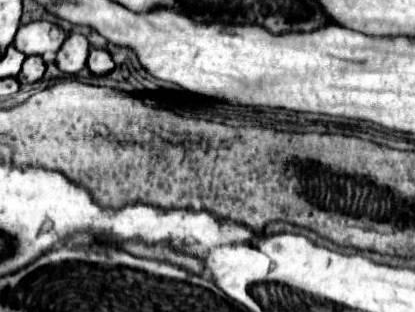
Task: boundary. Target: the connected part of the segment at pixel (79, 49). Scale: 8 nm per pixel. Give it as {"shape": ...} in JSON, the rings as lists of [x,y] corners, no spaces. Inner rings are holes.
{"shape":[[[71,34],[63,42],[63,46],[59,48],[55,64],[57,64],[57,68],[61,72],[77,74],[79,70],[85,68],[87,56],[89,56],[89,42],[87,42],[87,38],[83,34]]]}

